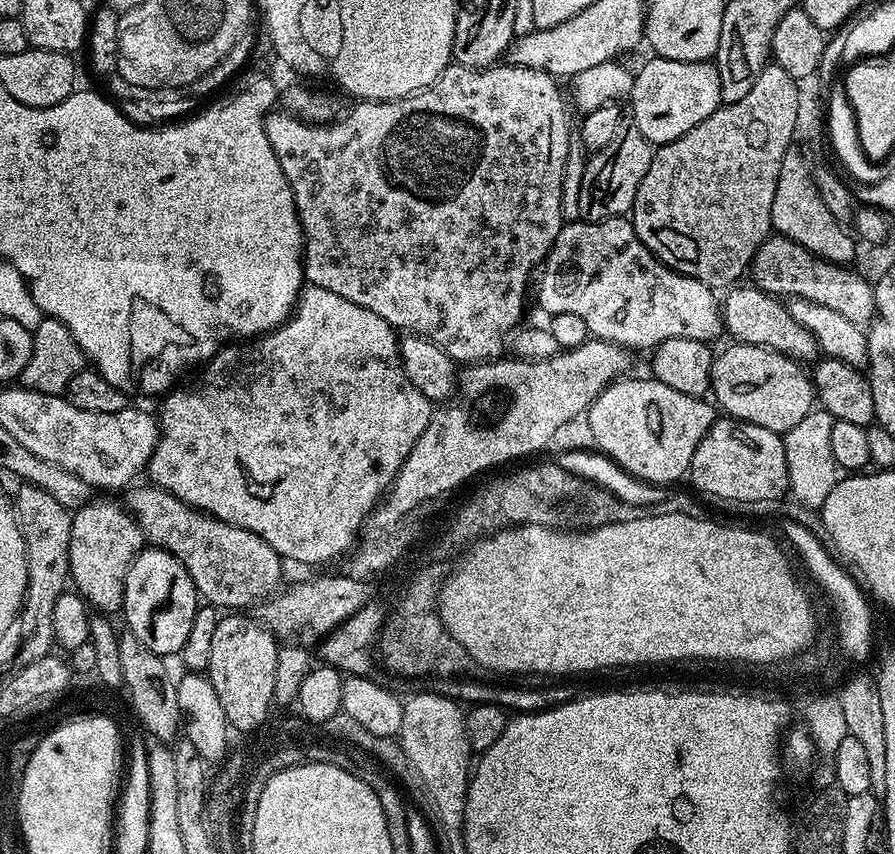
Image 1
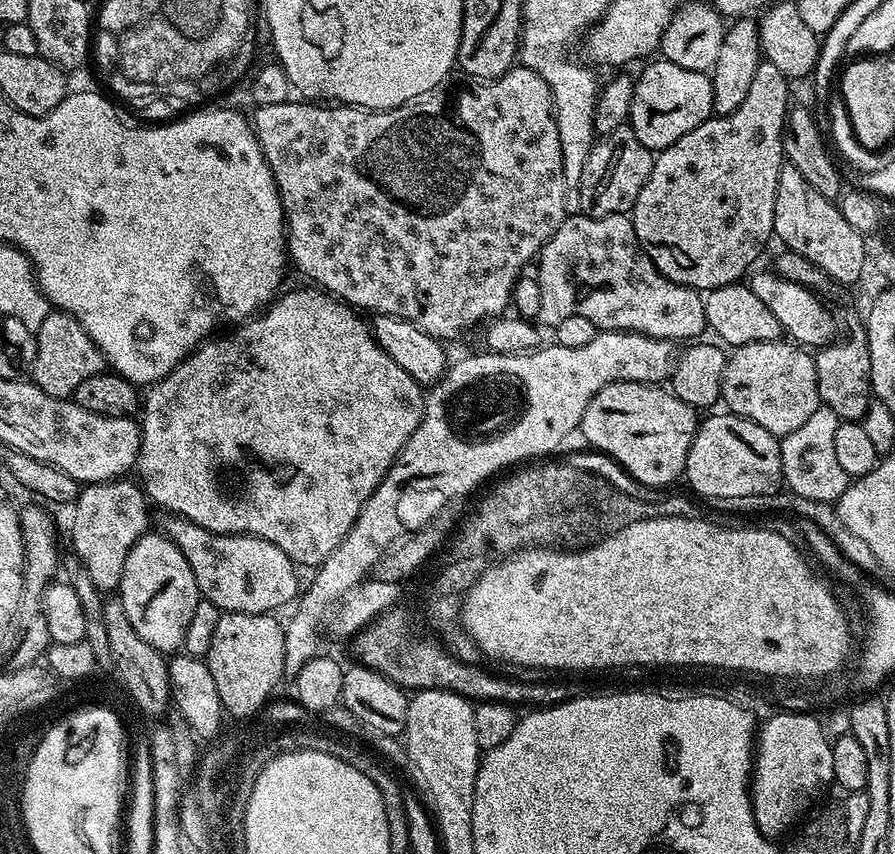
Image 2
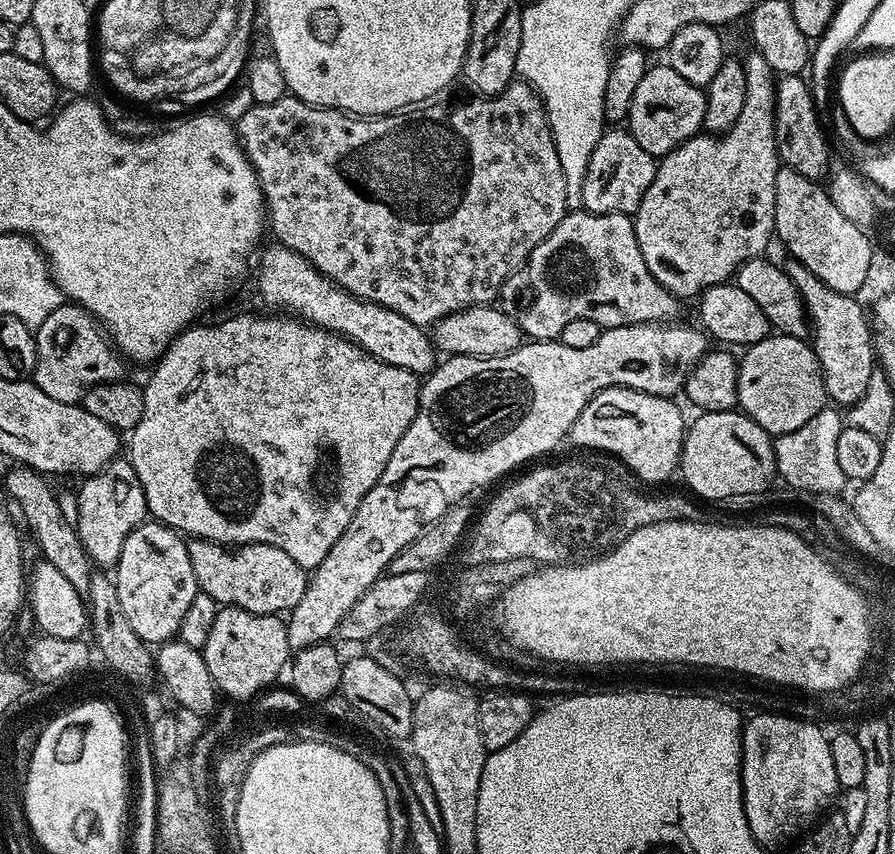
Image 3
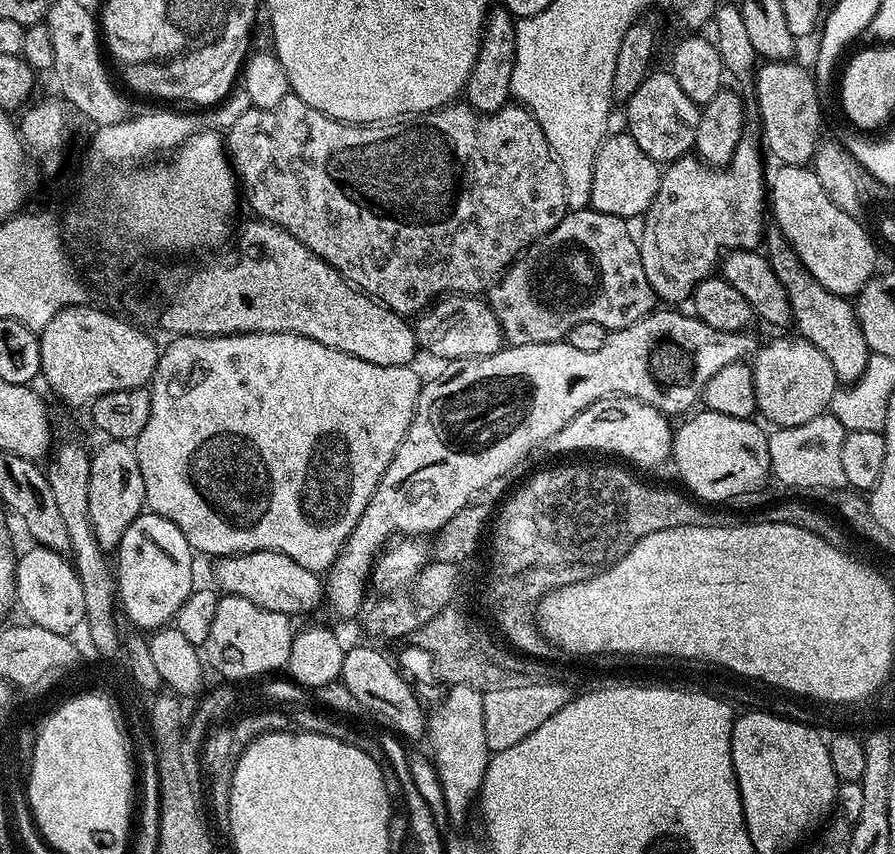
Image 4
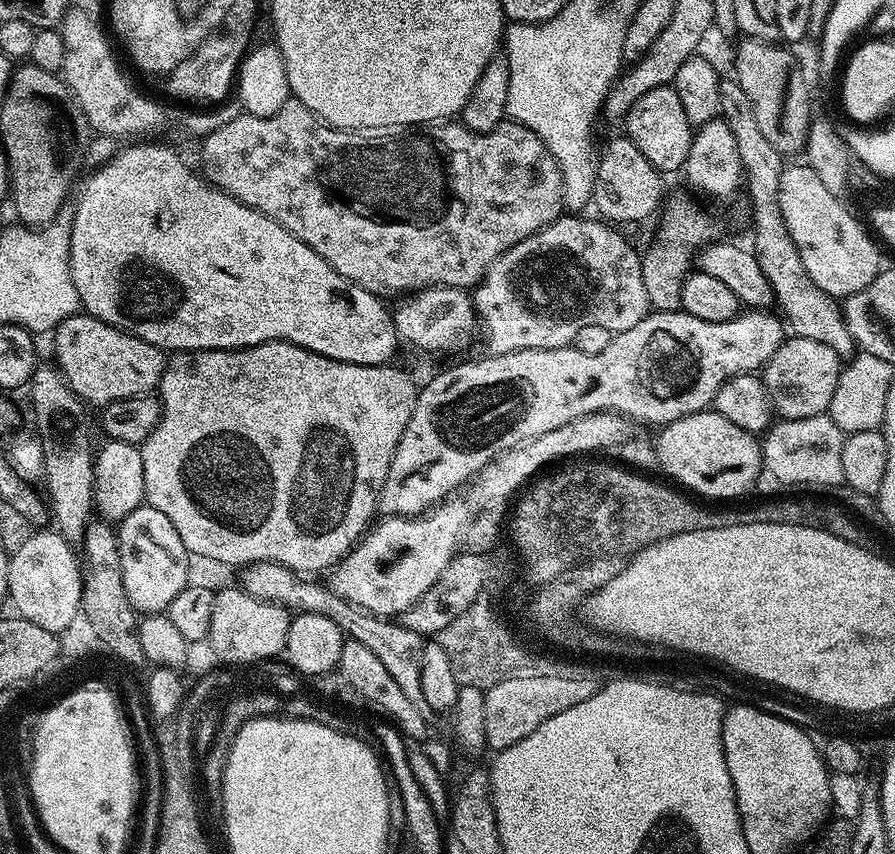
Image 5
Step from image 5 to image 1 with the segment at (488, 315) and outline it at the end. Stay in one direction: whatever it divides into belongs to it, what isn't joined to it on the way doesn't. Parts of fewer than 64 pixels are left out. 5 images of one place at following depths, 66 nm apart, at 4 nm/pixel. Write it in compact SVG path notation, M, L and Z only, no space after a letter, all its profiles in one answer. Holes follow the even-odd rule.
M623 216L598 222L578 219L565 223L539 276L540 304L545 313L574 314L586 322L589 337L620 344L629 350L651 350L670 338L694 338L708 344L724 332L724 317L717 293L707 284L698 282L698 278L684 276L665 266L638 238L631 219Z

